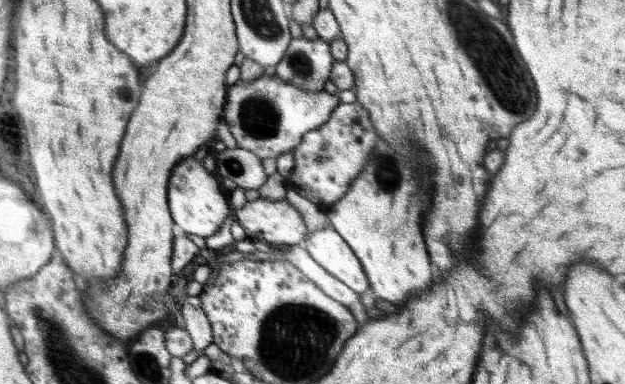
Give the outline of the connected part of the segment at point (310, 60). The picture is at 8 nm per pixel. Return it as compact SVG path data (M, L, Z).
M303 36L291 40L282 60L275 66L275 75L307 92L321 91L334 62L328 41Z

